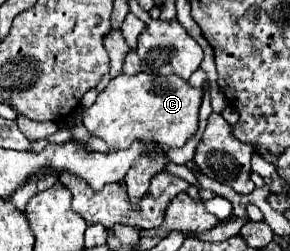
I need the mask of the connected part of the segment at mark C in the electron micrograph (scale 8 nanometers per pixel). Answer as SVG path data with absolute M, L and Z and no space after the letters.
M140 72L136 76L120 74L98 94L96 102L82 112L82 124L88 132L108 144L110 150L124 150L140 138L158 142L164 148L180 148L198 128L198 110L202 88L192 88L178 76L152 76Z

